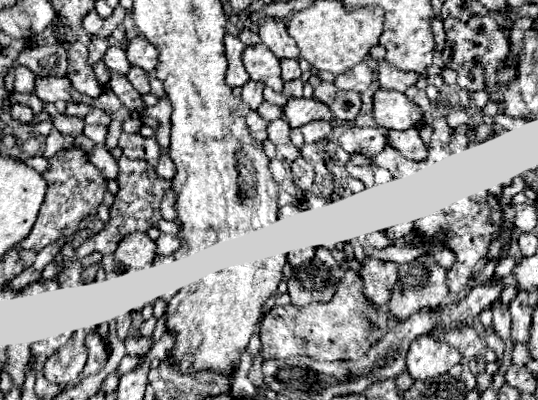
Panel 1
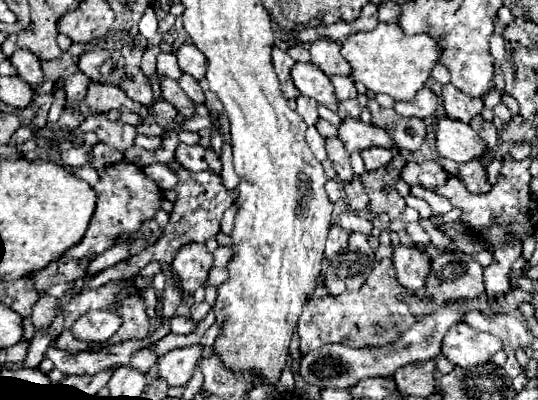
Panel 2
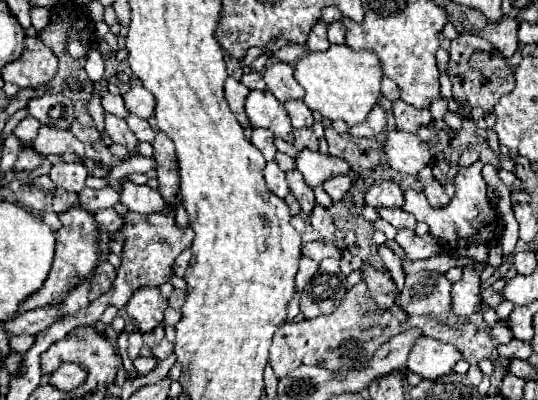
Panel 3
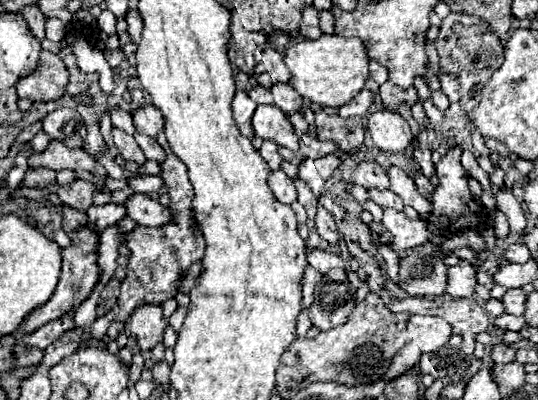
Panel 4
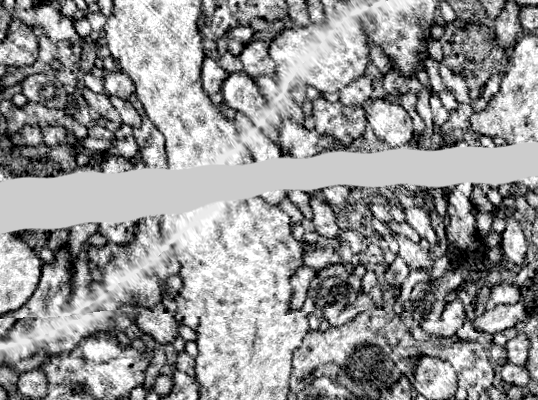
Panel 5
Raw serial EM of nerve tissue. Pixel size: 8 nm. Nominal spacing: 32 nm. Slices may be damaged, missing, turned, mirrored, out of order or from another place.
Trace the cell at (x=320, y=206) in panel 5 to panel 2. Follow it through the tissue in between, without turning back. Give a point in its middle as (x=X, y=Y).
(x=358, y=198)

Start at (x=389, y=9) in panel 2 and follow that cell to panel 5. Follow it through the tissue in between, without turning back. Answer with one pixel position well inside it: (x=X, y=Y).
(x=316, y=9)

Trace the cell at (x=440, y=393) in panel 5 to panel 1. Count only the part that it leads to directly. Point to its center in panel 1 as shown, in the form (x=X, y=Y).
(x=427, y=358)

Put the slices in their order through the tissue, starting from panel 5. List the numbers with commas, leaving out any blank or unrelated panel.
5, 4, 3, 2, 1

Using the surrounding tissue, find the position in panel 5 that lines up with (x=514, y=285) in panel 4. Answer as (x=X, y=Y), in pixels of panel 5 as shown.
(x=501, y=330)

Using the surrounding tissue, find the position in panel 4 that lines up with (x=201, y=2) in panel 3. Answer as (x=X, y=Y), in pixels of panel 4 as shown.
(x=210, y=14)

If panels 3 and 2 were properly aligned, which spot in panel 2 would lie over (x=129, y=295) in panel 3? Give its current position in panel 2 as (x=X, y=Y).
(x=173, y=249)

